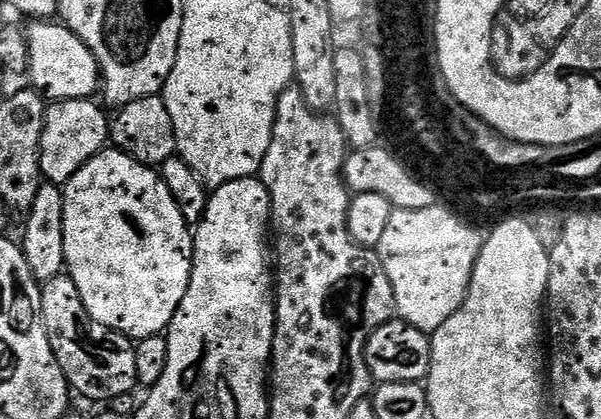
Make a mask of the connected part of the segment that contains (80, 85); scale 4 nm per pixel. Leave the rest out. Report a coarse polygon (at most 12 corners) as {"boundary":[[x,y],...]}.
{"boundary":[[61,22],[25,29],[29,83],[50,102],[100,88],[92,50]]}

